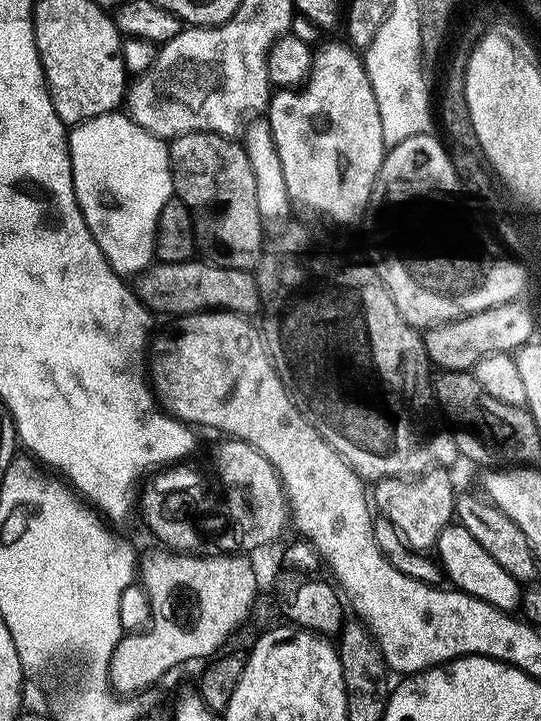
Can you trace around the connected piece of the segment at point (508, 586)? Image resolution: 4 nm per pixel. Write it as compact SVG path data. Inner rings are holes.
M458 522L447 524L438 534L434 552L438 557L443 575L445 577L448 575L449 582L447 581L447 583L453 589L493 604L494 607L500 608L504 612L515 613L519 609L521 581L506 574L506 570L502 570L502 566L498 566L498 562L494 562L494 558L490 558L490 554L486 554L486 550L482 550L482 545L475 540L474 534L470 534L470 530L466 530L466 526L462 526Z

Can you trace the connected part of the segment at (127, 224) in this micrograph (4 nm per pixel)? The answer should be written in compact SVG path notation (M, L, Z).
M117 110L75 125L68 134L68 153L78 206L94 242L118 275L135 277L153 263L158 214L174 196L168 144Z

